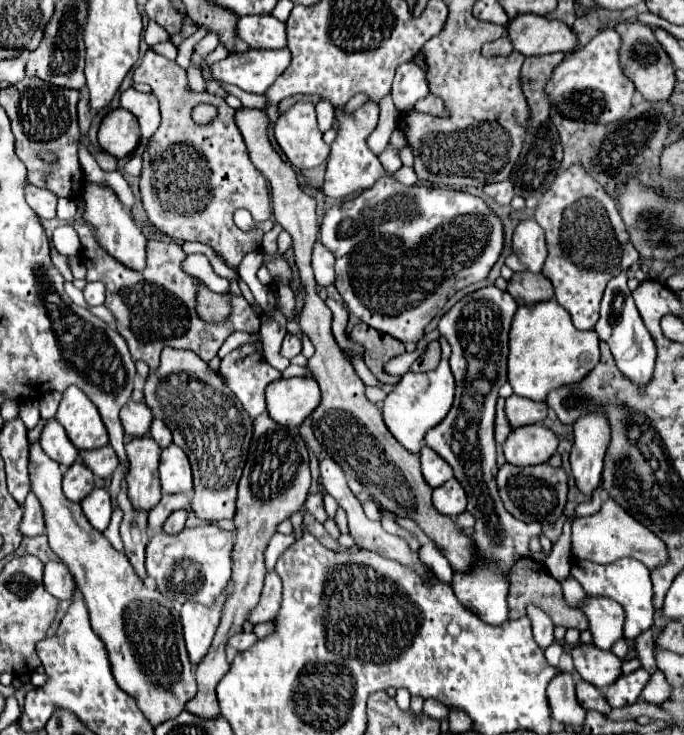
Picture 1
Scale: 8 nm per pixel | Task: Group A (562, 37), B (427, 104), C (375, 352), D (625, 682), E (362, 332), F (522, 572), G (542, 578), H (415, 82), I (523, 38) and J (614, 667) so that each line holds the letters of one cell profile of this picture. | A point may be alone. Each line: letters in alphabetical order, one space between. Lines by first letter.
A I
B
C E
D
F G
H
J

